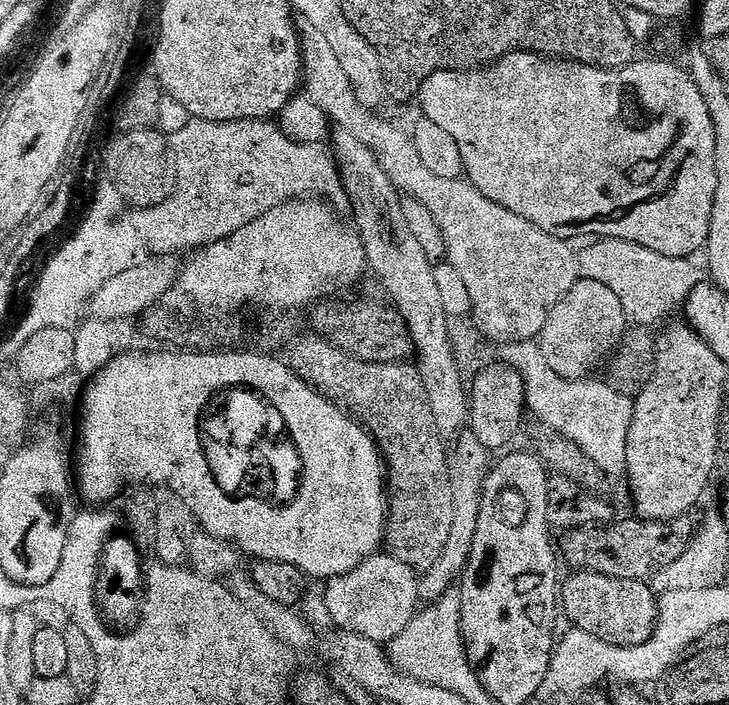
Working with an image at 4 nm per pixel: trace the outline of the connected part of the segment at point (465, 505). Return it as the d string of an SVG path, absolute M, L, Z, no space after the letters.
M471 434L459 437L460 449L454 452L454 526L450 526L450 538L446 542L446 550L442 550L442 558L434 562L427 572L419 577L420 598L424 602L433 602L442 598L446 590L457 587L458 581L468 565L468 559L474 546L474 534L478 530L478 514L480 513L480 497L484 490L484 477L490 467L489 453Z

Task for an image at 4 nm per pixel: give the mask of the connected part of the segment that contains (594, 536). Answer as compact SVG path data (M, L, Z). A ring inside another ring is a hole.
M696 514L679 516L673 520L646 520L631 518L621 524L609 523L607 526L574 528L563 533L564 541L559 541L558 552L573 573L593 572L606 574L610 578L623 580L651 581L662 570L674 566L696 537L701 517Z

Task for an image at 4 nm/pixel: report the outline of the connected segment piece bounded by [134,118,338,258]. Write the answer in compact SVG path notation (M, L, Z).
M193 118L190 126L170 137L170 147L176 157L175 194L158 206L139 209L134 216L145 249L156 258L172 258L175 252L184 252L187 248L203 250L214 242L224 240L242 230L242 226L250 226L250 222L274 210L274 206L307 197L311 193L308 191L312 188L312 172L335 173L338 168L331 147L294 142L283 128L266 120L210 122Z

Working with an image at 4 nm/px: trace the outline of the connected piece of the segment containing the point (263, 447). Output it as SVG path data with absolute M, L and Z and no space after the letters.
M264 424L264 430L252 432L238 450L238 504L256 502L274 512L284 512L298 502L298 492L302 492L300 460L288 440L278 438L276 432Z

